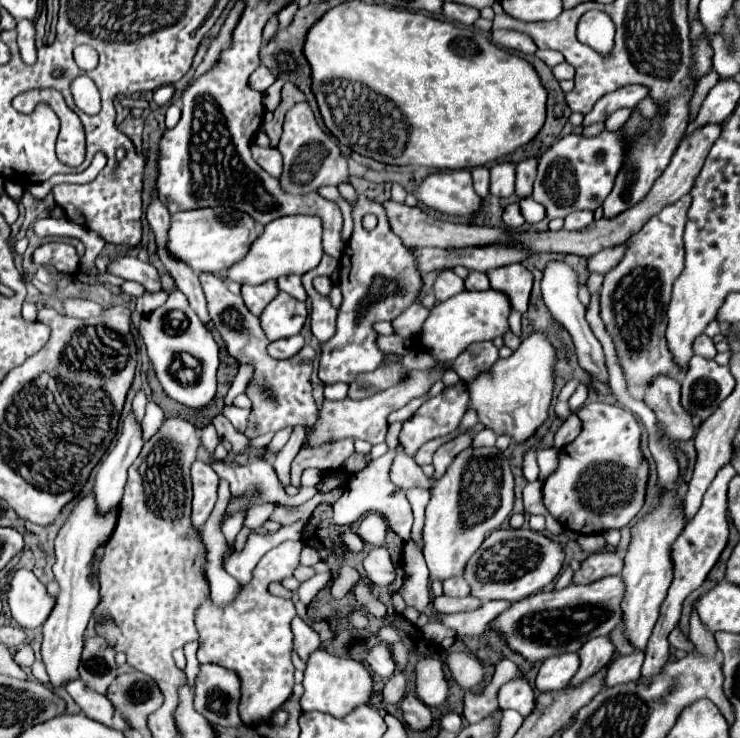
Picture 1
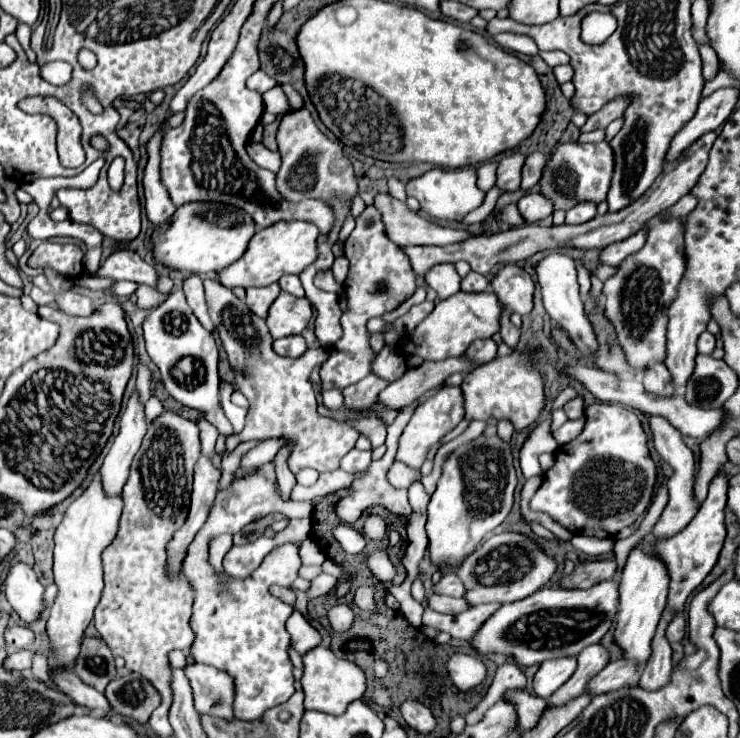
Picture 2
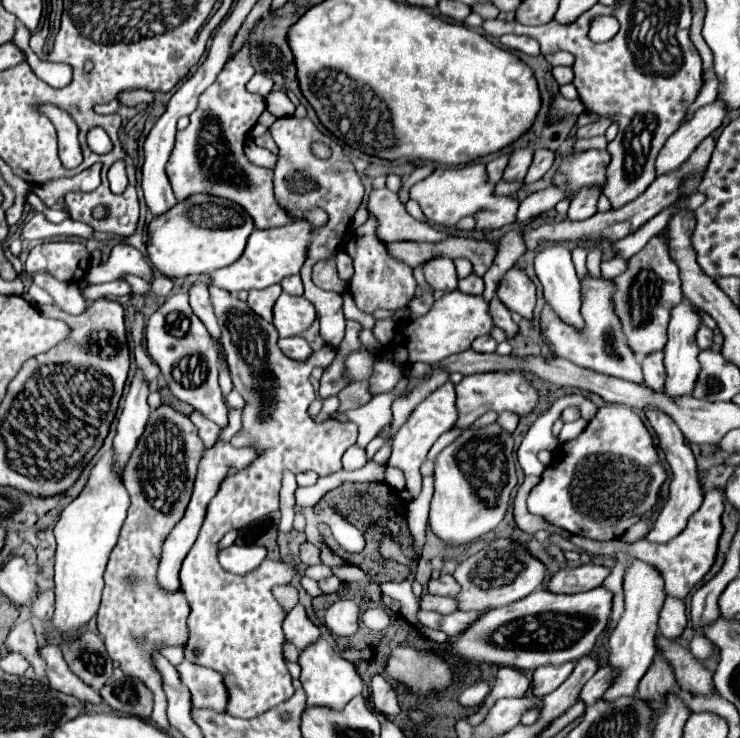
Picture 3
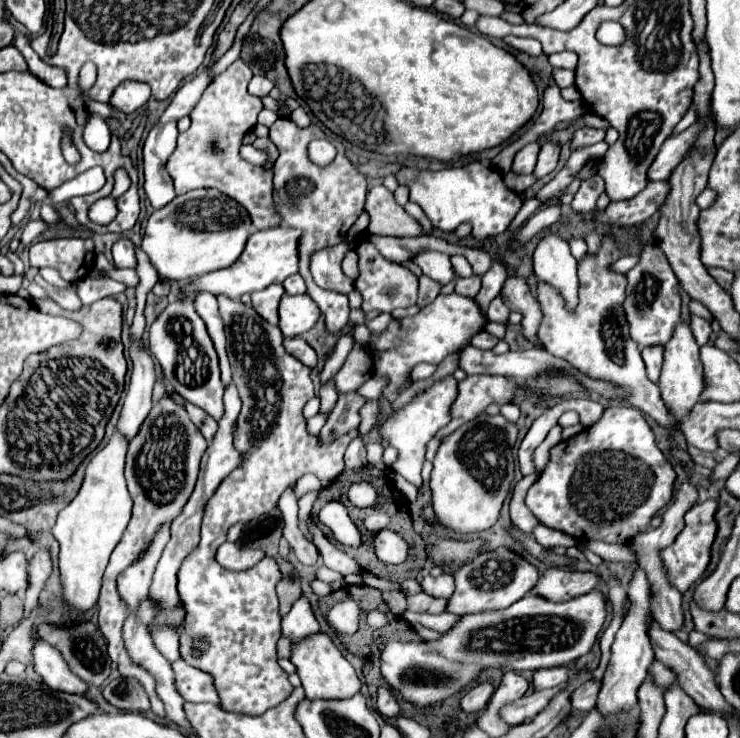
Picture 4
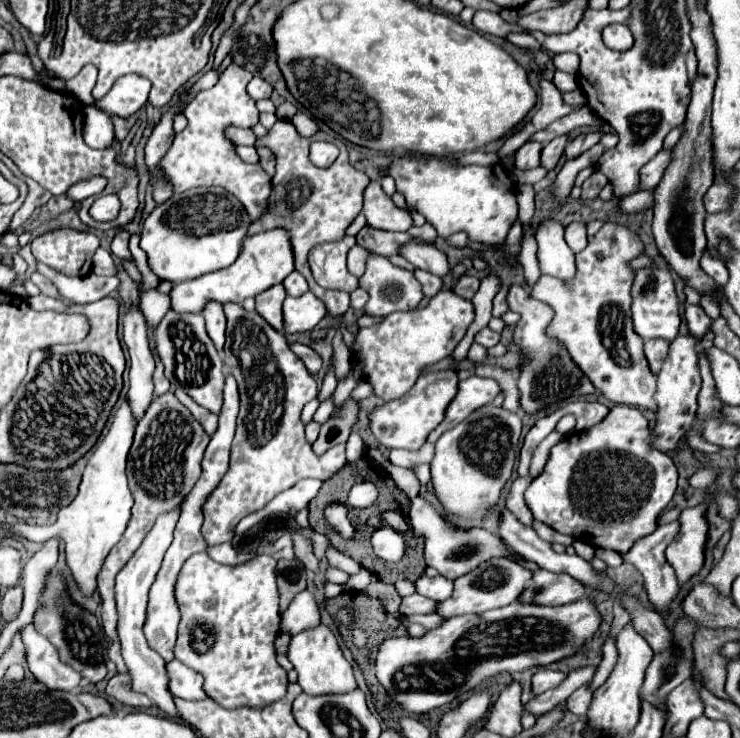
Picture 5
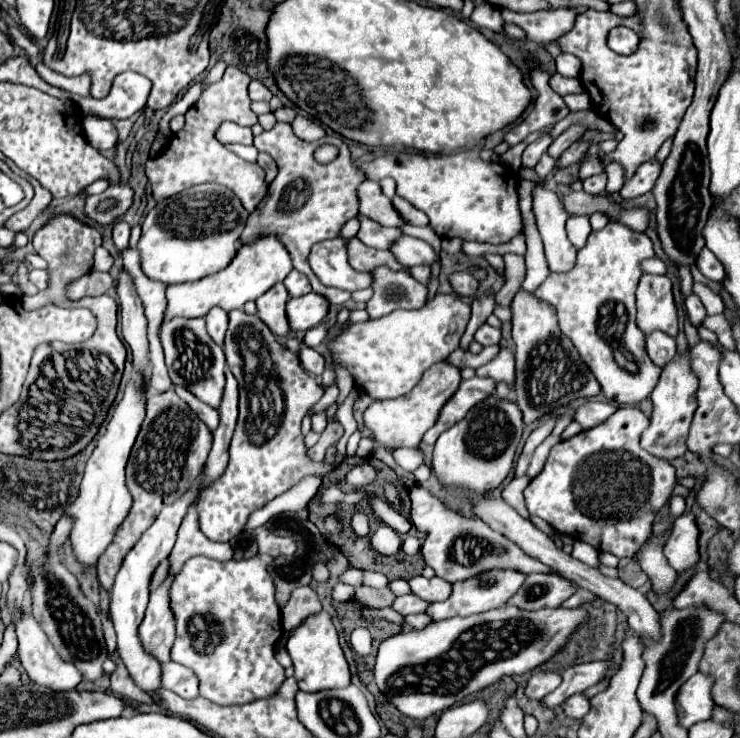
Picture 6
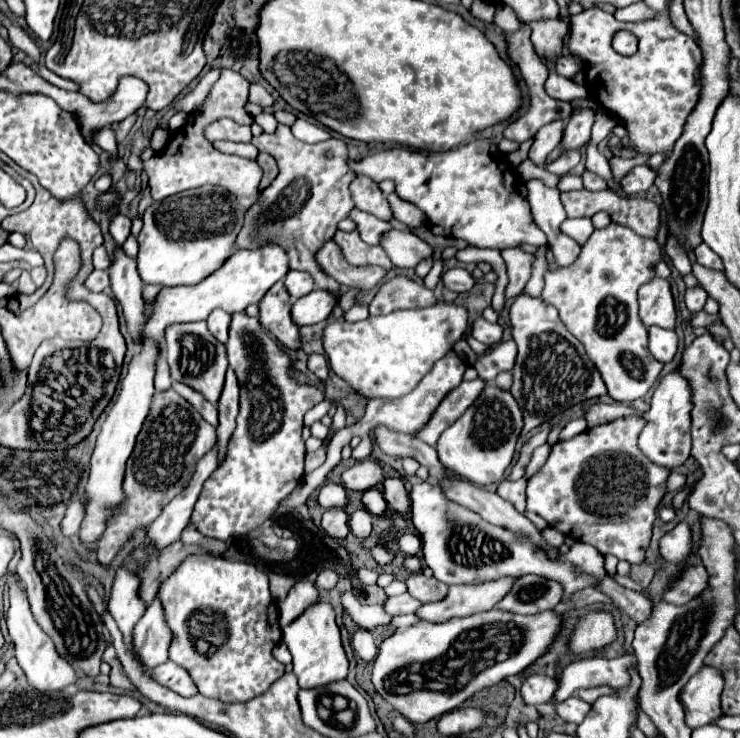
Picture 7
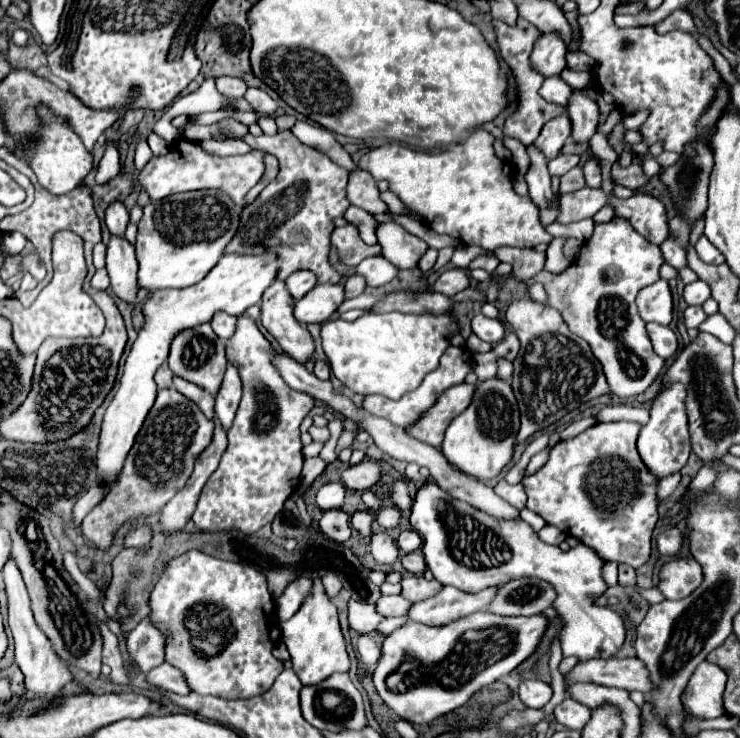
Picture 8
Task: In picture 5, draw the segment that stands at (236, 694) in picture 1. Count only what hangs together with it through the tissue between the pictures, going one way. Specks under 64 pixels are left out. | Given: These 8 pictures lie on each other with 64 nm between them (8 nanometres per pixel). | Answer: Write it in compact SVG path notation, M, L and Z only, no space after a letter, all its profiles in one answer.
M178 660L168 662L168 690L184 700L206 698L202 690L202 676Z

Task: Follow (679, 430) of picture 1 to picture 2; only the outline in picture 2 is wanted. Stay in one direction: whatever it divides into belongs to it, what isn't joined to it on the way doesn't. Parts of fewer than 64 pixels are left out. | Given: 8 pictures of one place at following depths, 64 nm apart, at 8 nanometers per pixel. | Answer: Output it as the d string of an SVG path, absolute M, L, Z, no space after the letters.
M652 364L652 368L646 368L642 374L642 382L644 382L644 388L652 394L660 394L660 396L676 394L676 390L672 388L670 372L666 370L664 364Z

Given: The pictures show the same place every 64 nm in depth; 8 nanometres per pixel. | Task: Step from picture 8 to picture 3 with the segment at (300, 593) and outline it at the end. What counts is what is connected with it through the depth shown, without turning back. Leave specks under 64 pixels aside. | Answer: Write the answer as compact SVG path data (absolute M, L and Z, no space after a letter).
M296 604L296 608L292 608L286 614L284 634L286 634L286 640L292 642L298 650L306 648L308 644L312 644L312 642L316 642L320 638L318 626L306 616L306 610L304 610L302 604Z

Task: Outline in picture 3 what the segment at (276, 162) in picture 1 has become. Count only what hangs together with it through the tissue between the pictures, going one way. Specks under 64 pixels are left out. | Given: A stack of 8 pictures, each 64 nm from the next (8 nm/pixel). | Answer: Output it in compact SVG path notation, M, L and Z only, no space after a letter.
M248 142L248 144L246 144L244 154L248 156L248 160L250 160L252 164L264 166L264 168L274 168L274 166L276 166L276 160L278 160L270 150L260 148L260 146L256 146L254 142Z

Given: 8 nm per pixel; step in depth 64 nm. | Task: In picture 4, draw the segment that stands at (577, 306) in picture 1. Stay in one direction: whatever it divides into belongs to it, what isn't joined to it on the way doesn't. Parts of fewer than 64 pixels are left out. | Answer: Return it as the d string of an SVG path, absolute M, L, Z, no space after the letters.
M548 230L540 236L534 250L534 274L560 290L568 308L572 310L578 302L578 276L576 260L570 254L570 246L558 232Z

